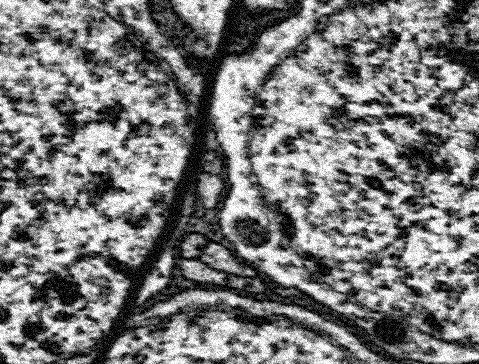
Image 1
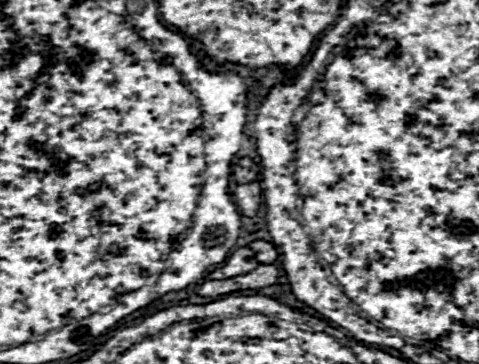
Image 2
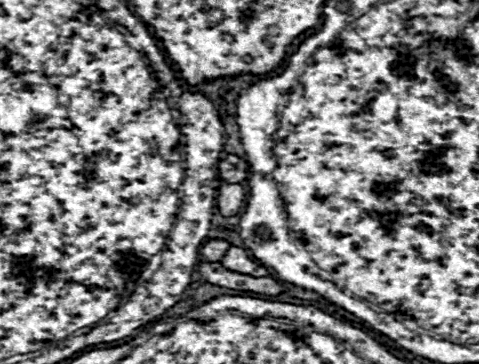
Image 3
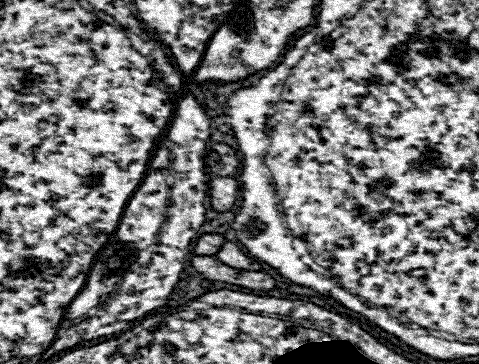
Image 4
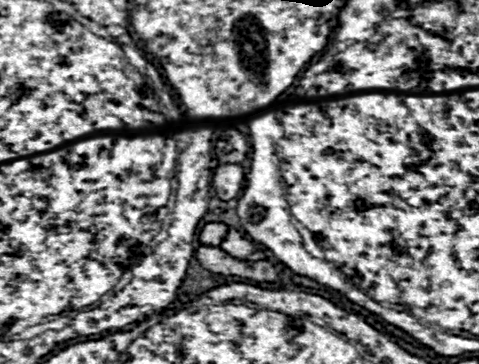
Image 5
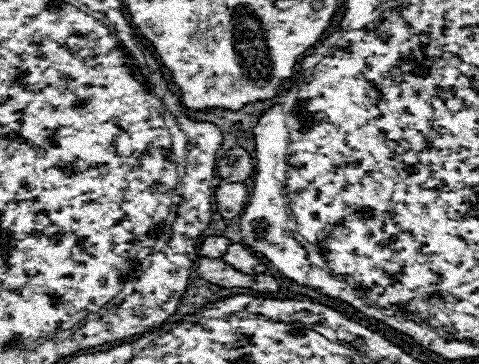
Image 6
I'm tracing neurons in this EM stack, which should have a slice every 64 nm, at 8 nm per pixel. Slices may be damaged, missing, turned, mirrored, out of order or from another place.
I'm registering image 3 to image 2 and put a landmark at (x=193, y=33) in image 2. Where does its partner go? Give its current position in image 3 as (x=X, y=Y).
(x=285, y=33)

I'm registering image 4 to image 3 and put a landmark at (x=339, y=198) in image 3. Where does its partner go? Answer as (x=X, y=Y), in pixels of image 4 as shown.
(x=333, y=194)

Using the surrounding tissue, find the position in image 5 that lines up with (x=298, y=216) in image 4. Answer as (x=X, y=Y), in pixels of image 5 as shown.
(x=301, y=204)

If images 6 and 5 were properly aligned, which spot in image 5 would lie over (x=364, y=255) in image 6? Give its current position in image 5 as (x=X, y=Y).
(x=362, y=243)

